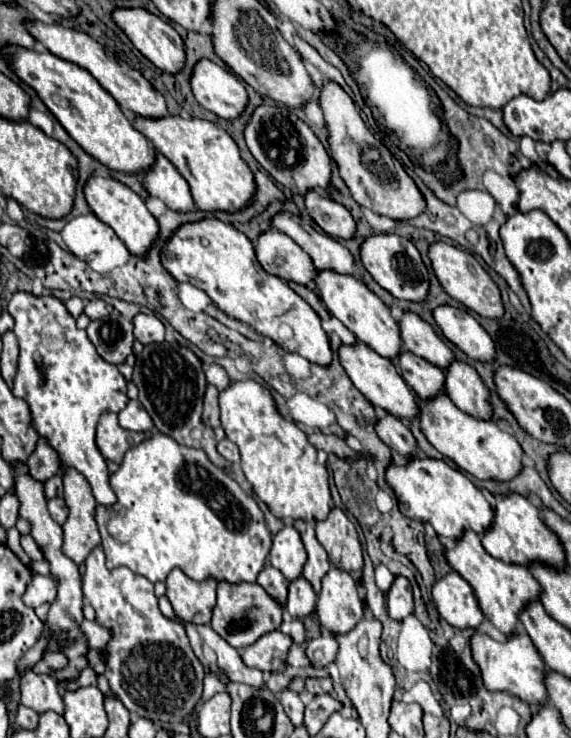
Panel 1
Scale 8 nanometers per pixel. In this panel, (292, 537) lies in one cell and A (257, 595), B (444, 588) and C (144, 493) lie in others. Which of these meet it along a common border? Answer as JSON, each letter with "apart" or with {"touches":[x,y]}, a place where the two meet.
{"A":"apart","B":"apart","C":{"touches":[270,548]}}

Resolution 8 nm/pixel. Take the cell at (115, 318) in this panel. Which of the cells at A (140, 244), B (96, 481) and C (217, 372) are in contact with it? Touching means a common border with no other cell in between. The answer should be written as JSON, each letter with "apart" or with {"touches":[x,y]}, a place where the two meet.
{"A":"apart","B":{"touches":[97,351]},"C":"apart"}

